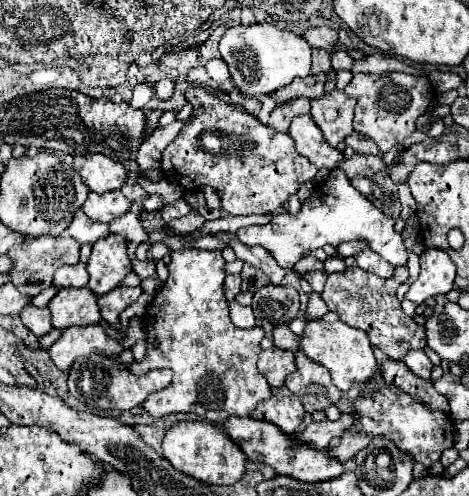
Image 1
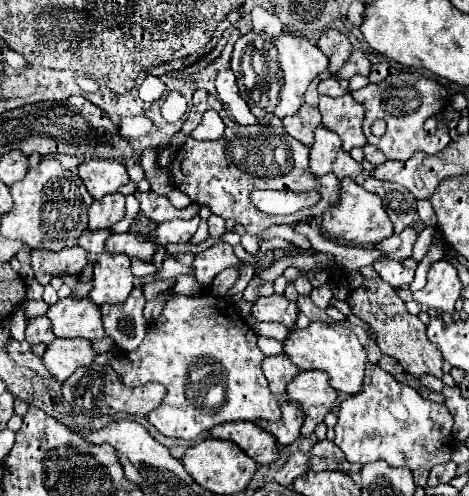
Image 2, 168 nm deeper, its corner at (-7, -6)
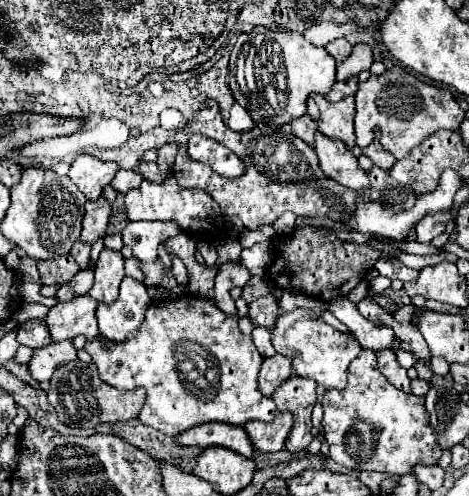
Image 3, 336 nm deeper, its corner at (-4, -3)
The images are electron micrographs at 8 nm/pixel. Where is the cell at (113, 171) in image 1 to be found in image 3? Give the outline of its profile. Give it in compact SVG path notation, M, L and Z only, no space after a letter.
M78 155L68 171L68 177L88 201L96 201L102 195L104 185L112 181L116 171L118 165L112 161L100 161L92 155Z

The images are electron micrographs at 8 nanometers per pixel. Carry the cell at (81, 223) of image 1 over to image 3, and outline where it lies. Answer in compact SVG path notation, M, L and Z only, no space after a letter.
M80 241L72 247L70 255L74 257L74 261L78 263L80 269L84 269L88 265L88 257L90 257L90 245L80 245Z

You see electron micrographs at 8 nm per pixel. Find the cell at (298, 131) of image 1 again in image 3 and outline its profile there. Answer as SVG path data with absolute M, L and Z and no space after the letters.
M318 131L314 149L320 159L320 167L324 169L324 173L328 173L328 177L332 177L332 181L358 193L370 187L368 173L358 165L358 159L350 149L346 149L342 141L322 137L322 133Z

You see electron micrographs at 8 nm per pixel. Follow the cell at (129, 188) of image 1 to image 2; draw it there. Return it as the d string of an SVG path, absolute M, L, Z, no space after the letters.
M153 190L149 192L137 192L135 198L141 204L141 212L155 220L155 222L165 222L165 220L173 220L173 218L191 218L199 212L199 204L191 204L183 210L177 210L167 196L159 196Z

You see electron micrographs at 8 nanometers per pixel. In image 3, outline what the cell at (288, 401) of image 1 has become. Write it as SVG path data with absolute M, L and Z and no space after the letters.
M278 413L274 417L274 421L270 421L270 423L248 421L244 425L254 449L262 451L262 453L282 451L290 427L292 427L292 415L290 413Z

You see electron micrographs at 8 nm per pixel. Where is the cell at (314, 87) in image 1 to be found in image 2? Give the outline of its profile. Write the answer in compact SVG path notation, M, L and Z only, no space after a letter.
M327 78L327 80L321 80L321 82L319 82L317 90L319 90L319 94L325 94L325 96L333 96L333 98L337 98L337 96L347 94L347 84L349 84L347 80Z

